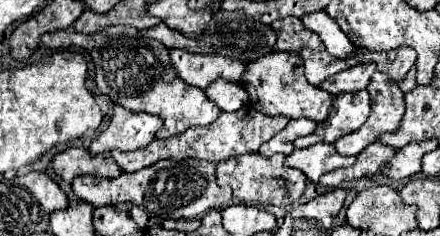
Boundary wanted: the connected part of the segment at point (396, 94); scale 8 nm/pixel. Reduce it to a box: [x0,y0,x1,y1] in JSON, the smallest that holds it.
[334,71,404,155]

